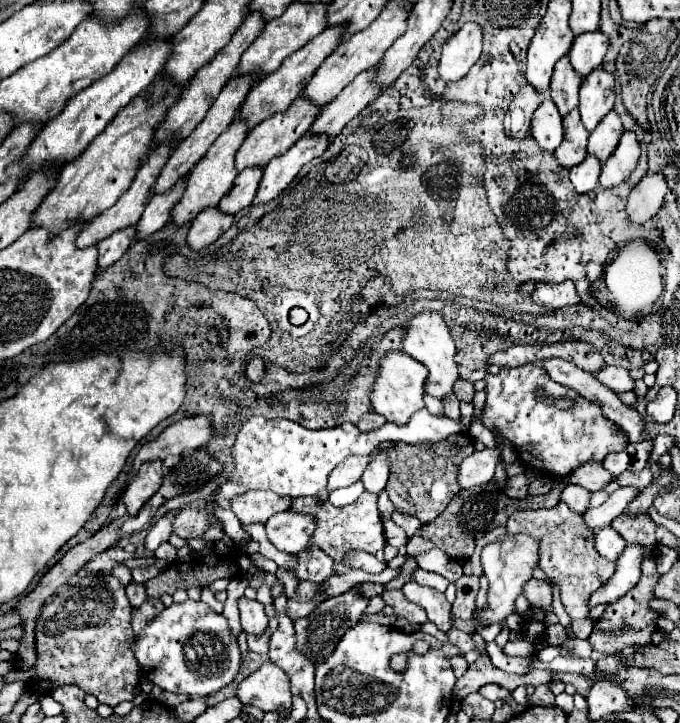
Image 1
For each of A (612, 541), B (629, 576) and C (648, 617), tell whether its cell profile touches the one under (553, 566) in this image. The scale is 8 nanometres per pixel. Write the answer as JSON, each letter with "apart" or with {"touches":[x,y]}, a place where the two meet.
{"A":{"touches":[599,552]},"B":{"touches":[602,584]},"C":{"touches":[592,630]}}

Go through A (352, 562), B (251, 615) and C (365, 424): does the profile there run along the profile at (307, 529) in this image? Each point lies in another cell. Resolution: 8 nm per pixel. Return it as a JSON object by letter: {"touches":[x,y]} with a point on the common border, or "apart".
{"A":"apart","B":"apart","C":"apart"}

